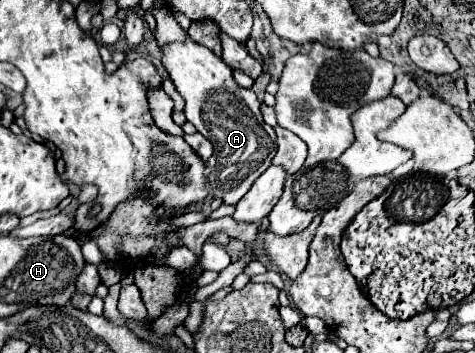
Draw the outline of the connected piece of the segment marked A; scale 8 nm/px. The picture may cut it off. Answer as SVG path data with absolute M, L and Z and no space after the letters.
M186 39L162 45L160 51L166 75L186 101L186 119L214 145L214 155L208 159L208 189L226 205L236 205L240 197L250 191L258 175L272 165L272 157L276 155L276 133L264 123L260 101L254 91L242 89L234 81L232 69L210 49Z

